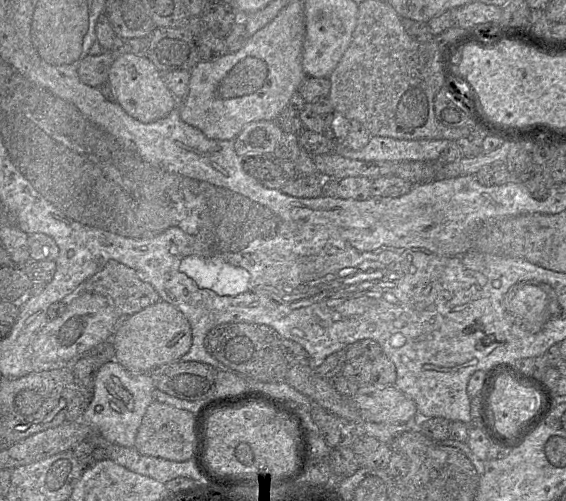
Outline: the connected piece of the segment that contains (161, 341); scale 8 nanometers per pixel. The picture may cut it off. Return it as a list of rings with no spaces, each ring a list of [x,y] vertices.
[[[159,300],[122,319],[112,337],[114,360],[132,373],[149,373],[152,369],[178,361],[192,345],[190,324],[176,307]]]

